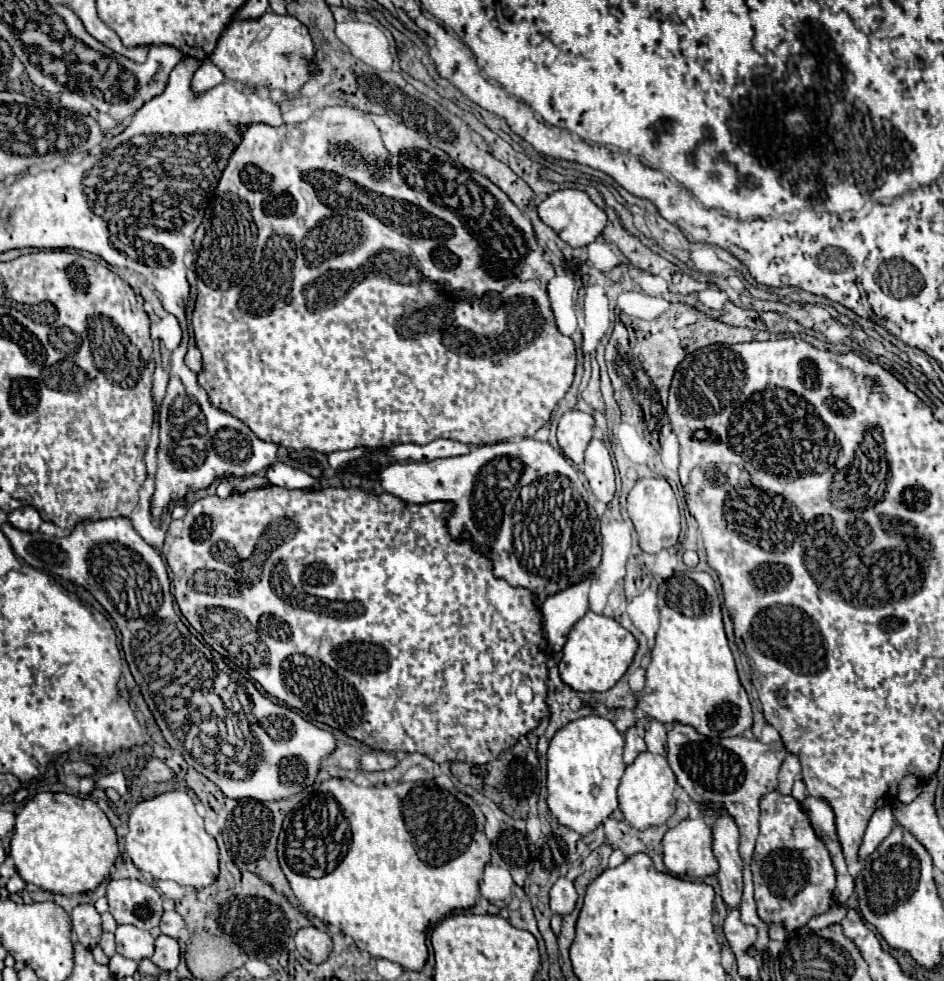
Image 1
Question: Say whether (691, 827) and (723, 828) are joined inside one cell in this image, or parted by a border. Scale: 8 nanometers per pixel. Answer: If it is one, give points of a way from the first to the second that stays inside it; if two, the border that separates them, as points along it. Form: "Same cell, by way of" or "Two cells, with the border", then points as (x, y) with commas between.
Two cells, with the border (711, 822), (713, 834), (712, 852), (714, 853), (714, 856), (716, 857), (716, 860), (719, 864), (718, 873), (715, 875)

